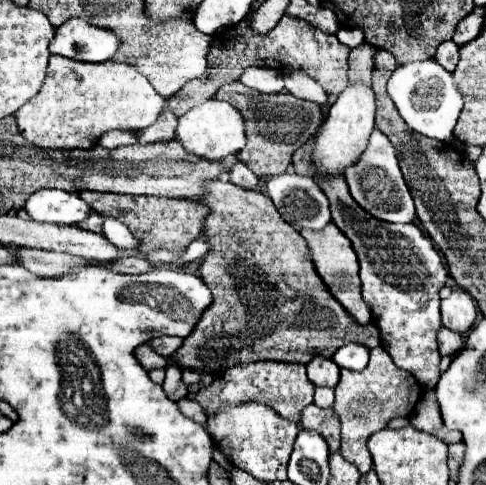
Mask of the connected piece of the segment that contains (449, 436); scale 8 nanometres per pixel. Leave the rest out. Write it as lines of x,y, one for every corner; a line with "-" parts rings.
426,391
424,397
418,401
414,413
410,415
410,425
424,431
424,433
430,433
430,435
442,439
448,445
462,441
460,431
450,431
442,423
442,417
440,417
440,411
438,411
438,405
436,405
432,391

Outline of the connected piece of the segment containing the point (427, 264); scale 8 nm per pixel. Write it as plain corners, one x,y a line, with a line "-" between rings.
322,177
318,179
318,185
330,199
332,221
346,237
350,237
352,247
356,249
362,297
372,307
372,321
382,333
382,347
392,355
394,363
412,373
422,387
434,389
440,379
436,333
442,327
442,321
438,291
448,281
448,271
434,241
416,223
394,225
374,219
352,199
344,177

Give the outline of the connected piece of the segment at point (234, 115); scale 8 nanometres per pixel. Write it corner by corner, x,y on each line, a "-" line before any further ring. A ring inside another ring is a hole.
210,99
204,105
194,107
186,115
180,117
178,127
176,127
176,139
182,141
188,153
196,153
198,157
206,157
206,159
222,159
226,155
238,153
246,145
244,127
246,127
244,117
236,107
232,107
228,101

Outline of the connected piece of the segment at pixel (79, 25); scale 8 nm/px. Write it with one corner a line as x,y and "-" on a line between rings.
72,19
66,21
60,29
56,29
56,37
50,43
50,53
88,61
88,63
102,63
114,57
120,41
108,29
94,29
86,21

